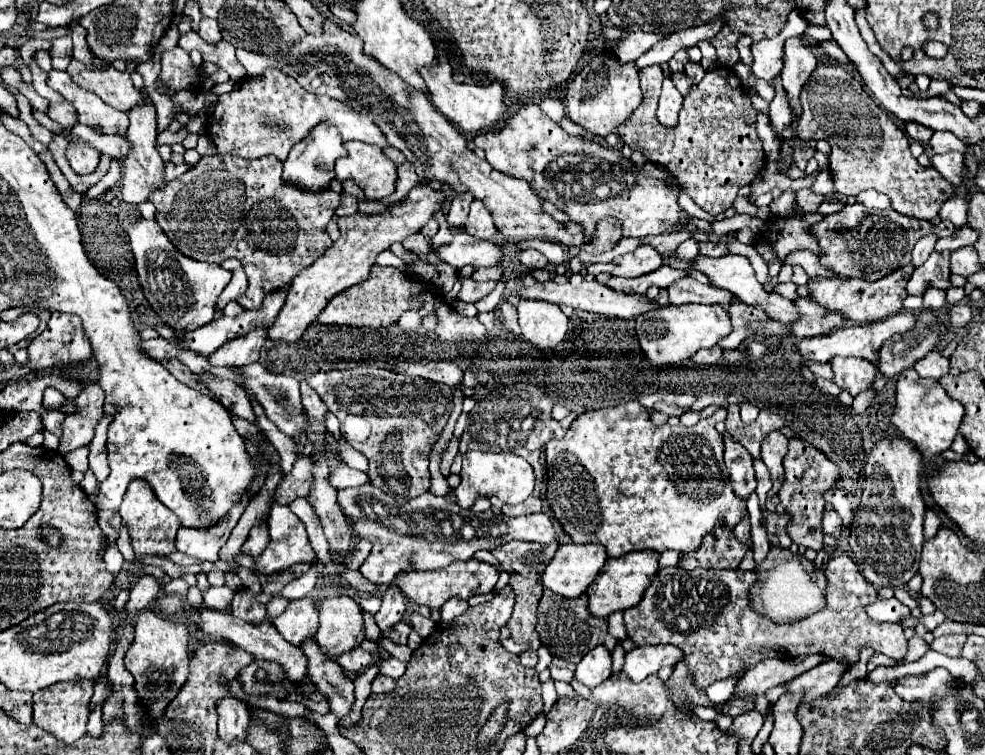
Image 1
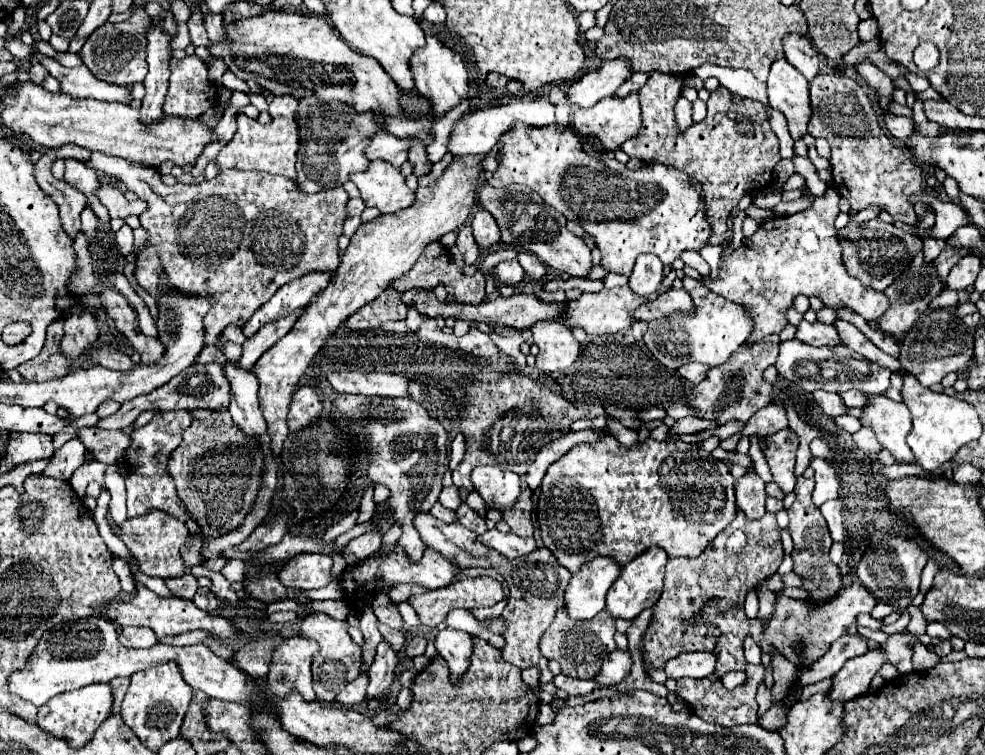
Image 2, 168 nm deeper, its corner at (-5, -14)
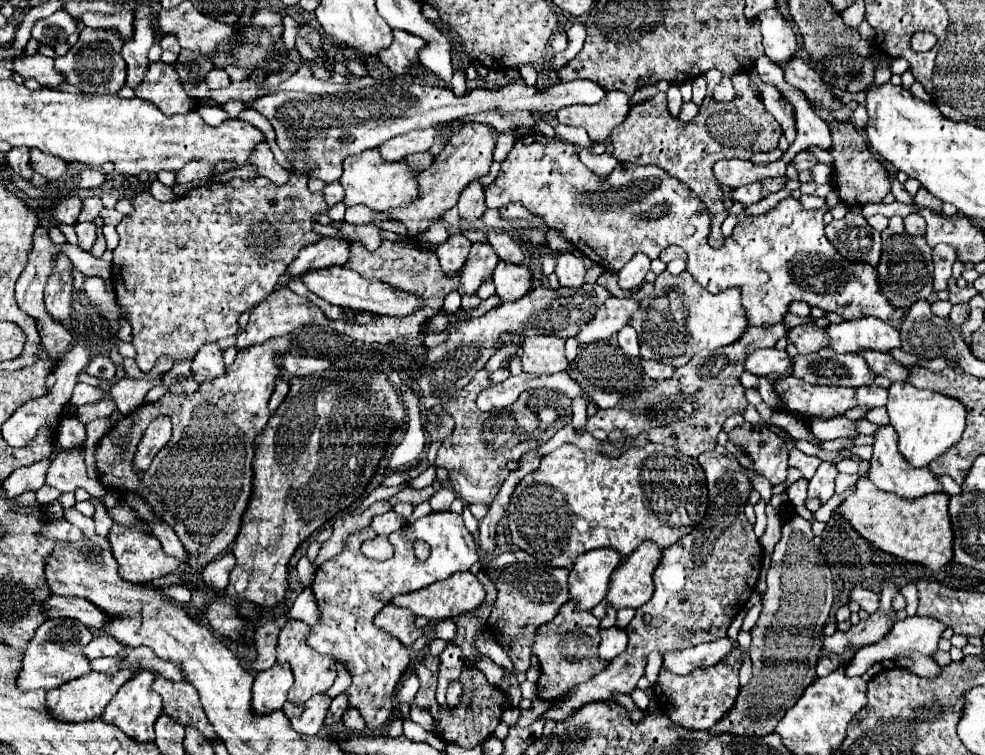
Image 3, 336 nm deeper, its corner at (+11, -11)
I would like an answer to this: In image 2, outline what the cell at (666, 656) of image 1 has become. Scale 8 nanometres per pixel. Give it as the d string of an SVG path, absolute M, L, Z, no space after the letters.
M680 653L676 659L670 659L666 669L666 677L672 679L682 679L682 677L692 677L692 679L702 679L712 675L714 671L716 657L712 653Z

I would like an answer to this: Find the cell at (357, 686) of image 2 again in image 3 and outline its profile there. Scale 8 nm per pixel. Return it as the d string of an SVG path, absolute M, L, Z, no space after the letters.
M318 694L310 698L304 706L298 706L298 708L286 702L282 712L286 714L286 718L290 720L290 726L296 732L300 732L302 736L316 736L324 724L328 706L330 706L330 700L324 694Z

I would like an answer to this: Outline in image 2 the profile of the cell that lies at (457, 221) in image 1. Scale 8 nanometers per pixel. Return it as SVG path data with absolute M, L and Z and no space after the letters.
M462 225L462 227L458 229L456 247L458 247L460 253L464 255L466 265L474 265L474 263L478 261L480 251L478 251L478 245L476 245L476 241L474 241L474 237L472 237L472 227L470 227L470 225Z

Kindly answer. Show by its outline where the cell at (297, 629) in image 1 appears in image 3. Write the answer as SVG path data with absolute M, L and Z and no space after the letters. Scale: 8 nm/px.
M274 664L270 670L258 672L252 686L252 702L250 702L252 712L262 716L274 710L282 710L282 704L286 702L292 684L294 676L288 666Z

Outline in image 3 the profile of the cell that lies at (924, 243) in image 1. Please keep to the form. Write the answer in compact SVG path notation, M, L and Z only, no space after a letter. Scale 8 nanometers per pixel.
M910 214L904 218L904 226L908 232L912 232L912 236L924 236L924 218L920 214Z

